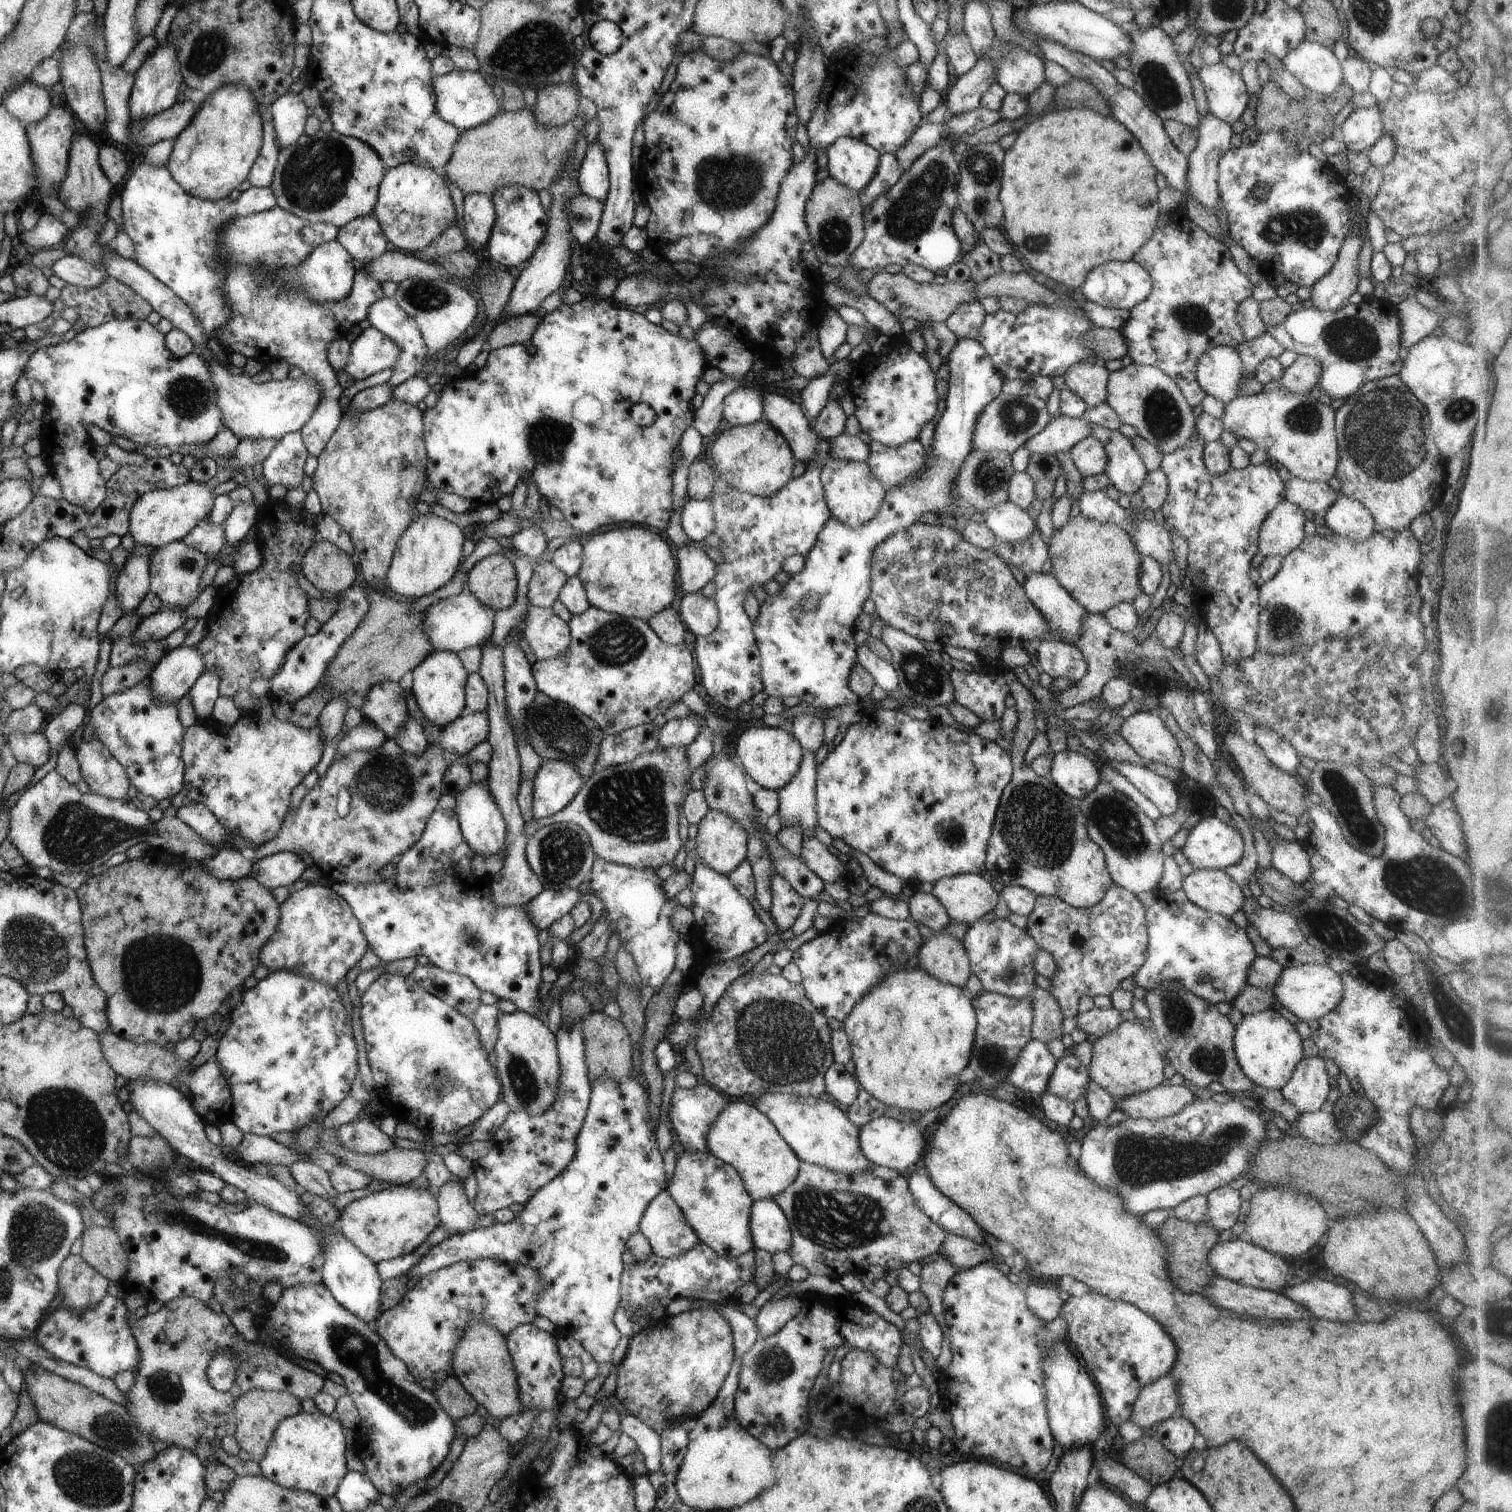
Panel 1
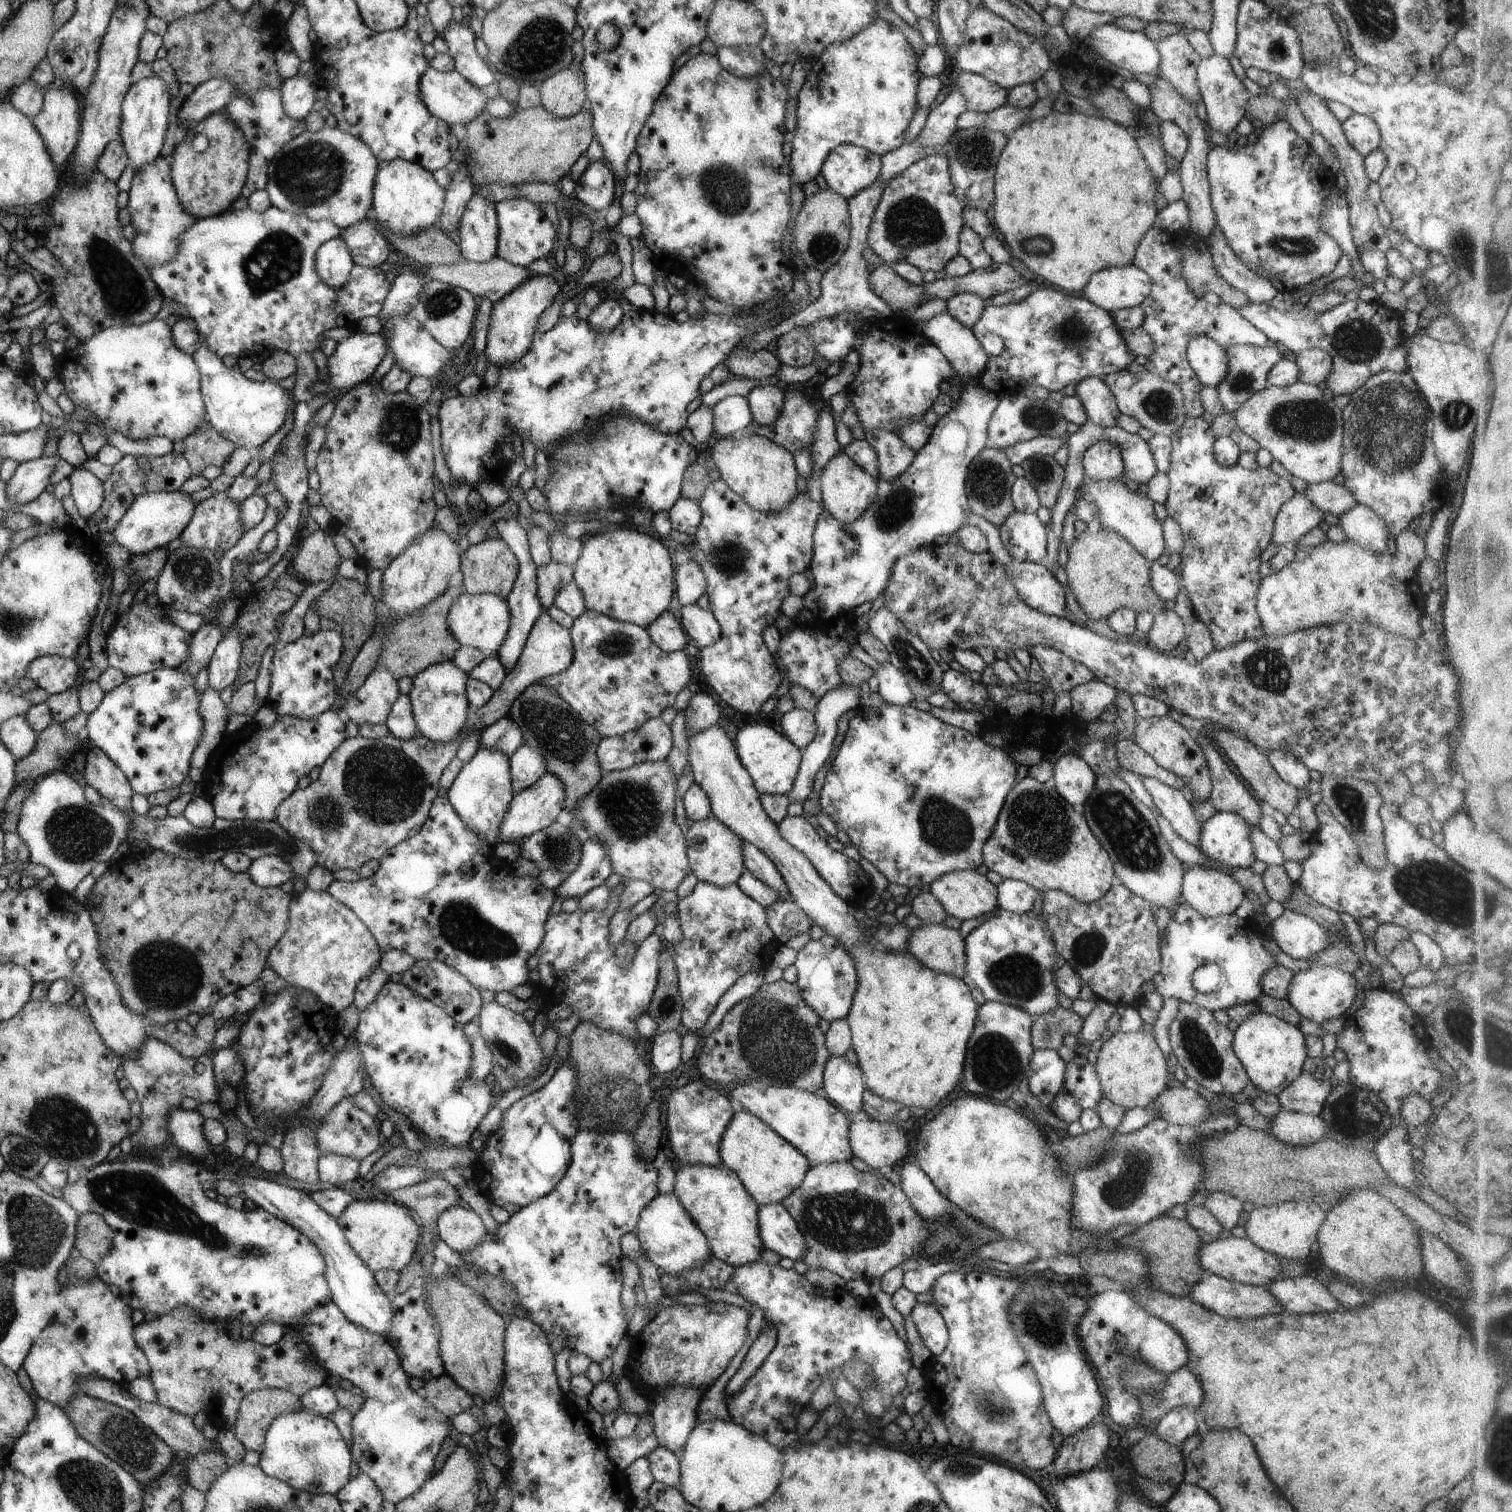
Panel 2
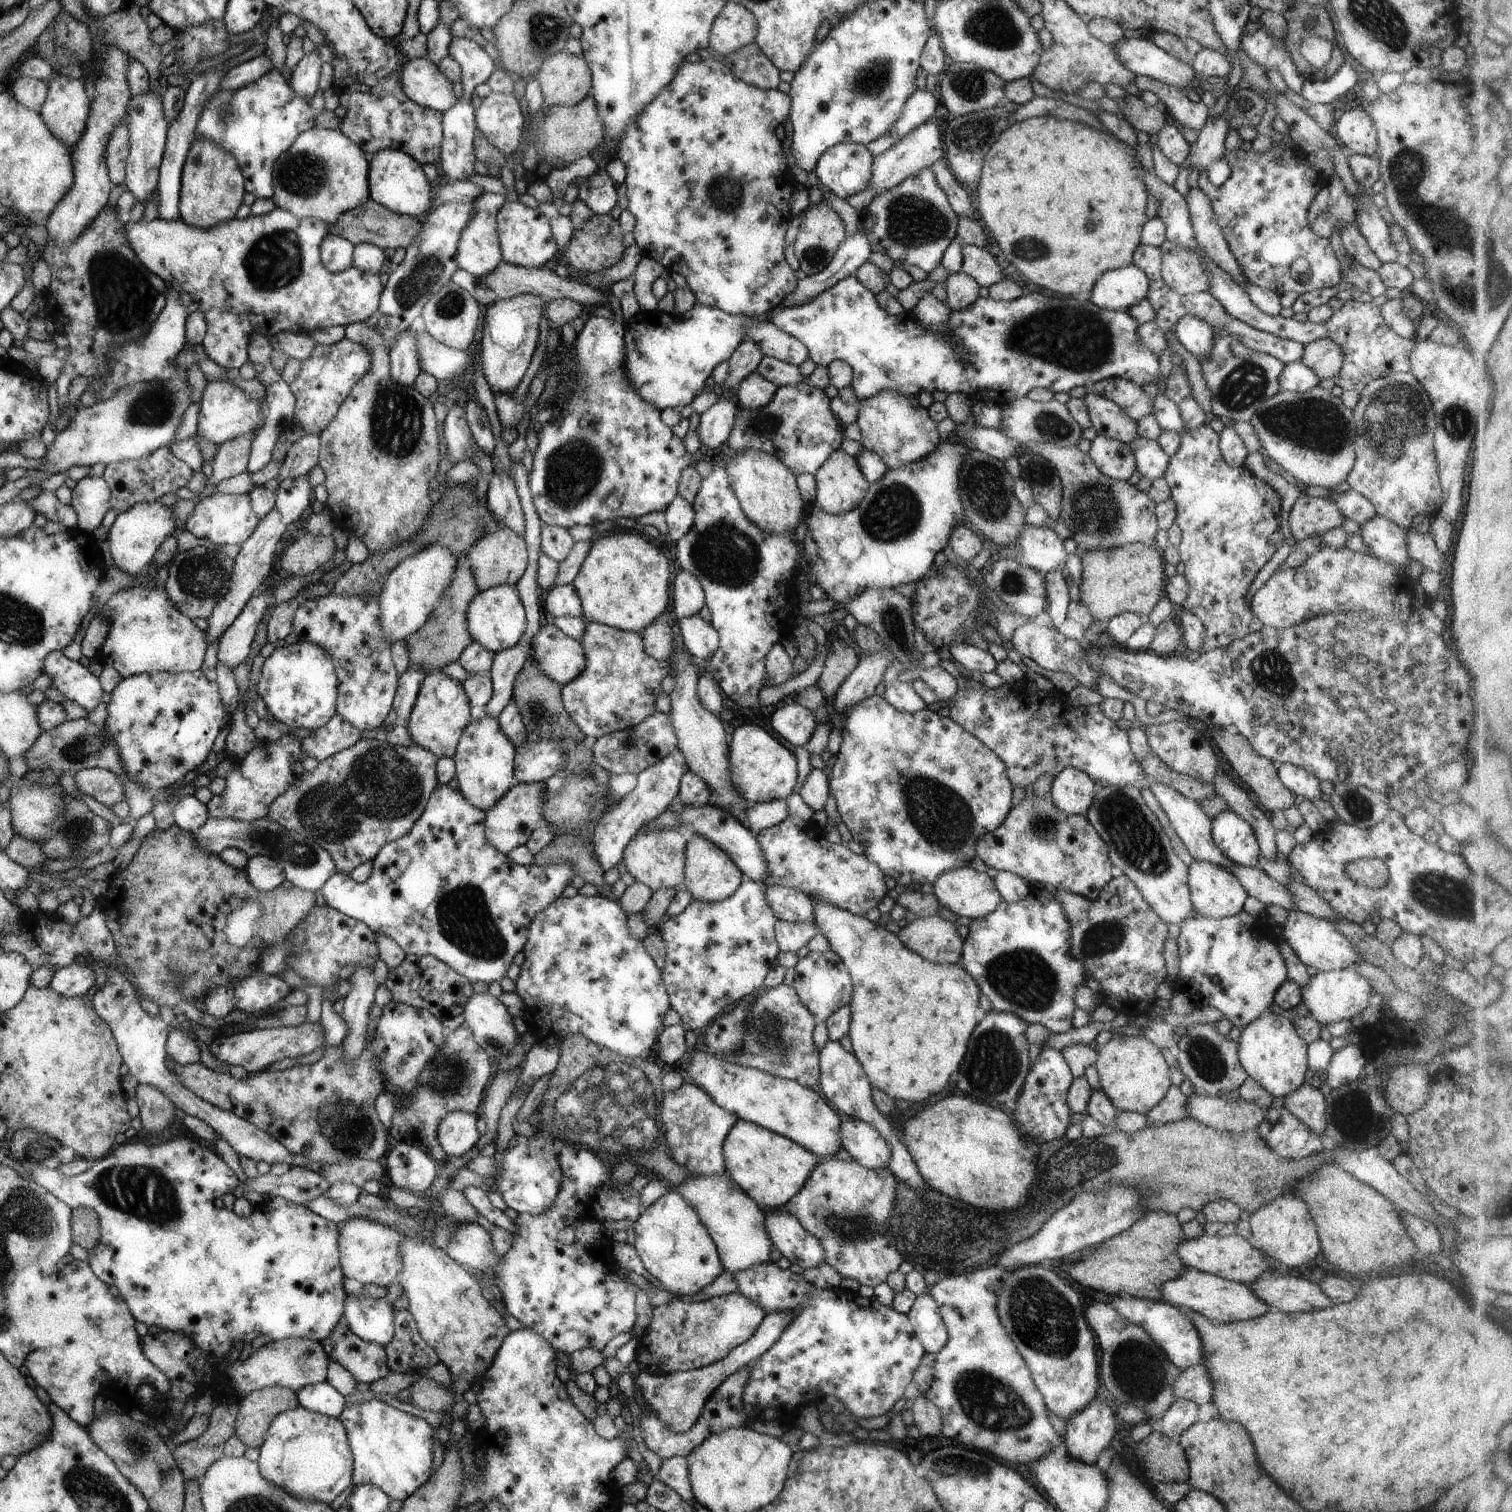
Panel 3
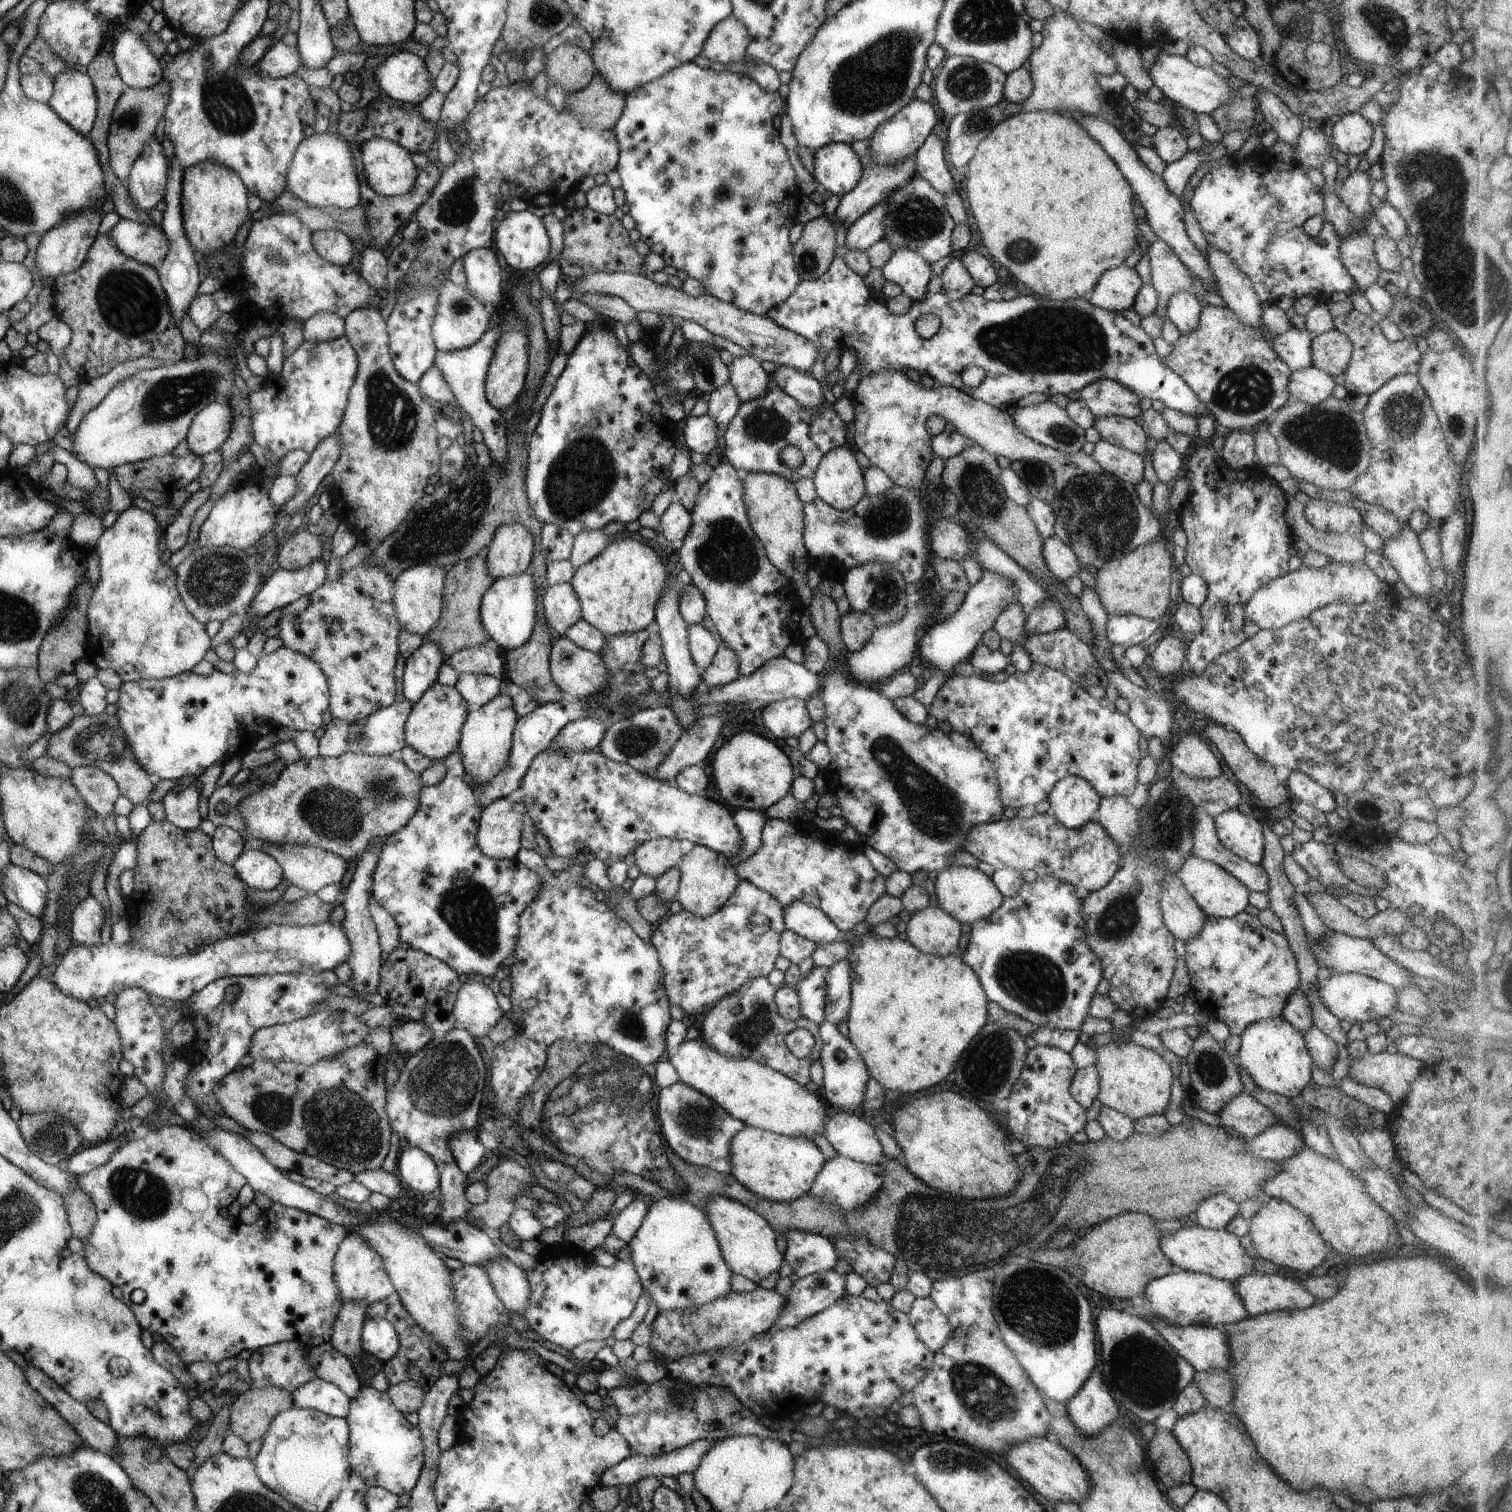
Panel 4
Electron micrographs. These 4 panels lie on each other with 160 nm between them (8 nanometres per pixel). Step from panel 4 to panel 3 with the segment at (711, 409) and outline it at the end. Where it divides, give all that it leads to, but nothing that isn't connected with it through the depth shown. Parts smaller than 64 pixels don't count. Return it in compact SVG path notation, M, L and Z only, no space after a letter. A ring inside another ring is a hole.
M744 339L729 358L729 374L723 382L724 396L731 397L731 390L750 373L753 373L762 360L763 352L760 345L752 339Z

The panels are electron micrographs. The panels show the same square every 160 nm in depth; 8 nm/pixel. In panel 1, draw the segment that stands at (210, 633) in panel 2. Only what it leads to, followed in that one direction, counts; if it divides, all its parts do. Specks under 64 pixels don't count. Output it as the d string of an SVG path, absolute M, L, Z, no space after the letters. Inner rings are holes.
M195 646L166 652L149 674L153 694L166 703L176 704L200 678L205 666Z

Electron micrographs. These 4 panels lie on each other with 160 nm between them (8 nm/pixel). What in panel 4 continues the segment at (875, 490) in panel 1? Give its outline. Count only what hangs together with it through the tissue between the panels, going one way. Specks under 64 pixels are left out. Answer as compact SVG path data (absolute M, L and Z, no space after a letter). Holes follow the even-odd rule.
M845 445L824 455L813 481L817 498L841 511L850 510L867 495L863 470Z

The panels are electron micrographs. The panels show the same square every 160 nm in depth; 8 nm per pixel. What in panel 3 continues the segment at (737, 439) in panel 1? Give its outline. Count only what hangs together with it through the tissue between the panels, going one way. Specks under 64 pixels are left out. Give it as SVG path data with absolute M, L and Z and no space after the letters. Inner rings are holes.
M756 449L736 453L723 464L744 514L756 526L772 534L794 533L803 516L805 502L796 475L775 455Z

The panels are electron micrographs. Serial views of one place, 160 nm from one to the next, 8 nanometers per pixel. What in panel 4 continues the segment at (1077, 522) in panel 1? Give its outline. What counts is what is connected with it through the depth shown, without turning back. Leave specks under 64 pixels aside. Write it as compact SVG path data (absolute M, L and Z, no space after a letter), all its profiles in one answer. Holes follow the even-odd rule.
M1161 536L1151 543L1139 546L1122 555L1109 560L1094 575L1094 590L1099 596L1108 616L1138 615L1149 619L1158 619L1170 606L1170 582L1175 569L1171 552L1166 550L1166 542Z

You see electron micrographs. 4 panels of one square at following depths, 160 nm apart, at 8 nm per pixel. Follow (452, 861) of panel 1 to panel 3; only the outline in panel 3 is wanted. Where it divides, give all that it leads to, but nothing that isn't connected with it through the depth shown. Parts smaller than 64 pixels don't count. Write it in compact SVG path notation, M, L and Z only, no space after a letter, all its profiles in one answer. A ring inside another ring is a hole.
M453 785L446 787L438 786L435 792L431 794L431 800L428 801L427 809L423 812L423 816L419 818L411 832L399 838L398 841L392 841L384 845L373 858L373 871L365 882L356 883L349 873L342 873L336 870L321 886L323 898L330 907L339 910L350 918L364 922L377 935L384 935L385 937L394 939L407 955L418 955L419 957L426 955L435 956L438 960L450 966L452 970L465 976L471 983L500 983L502 978L506 976L506 972L508 972L510 966L512 966L514 956L525 948L529 940L529 930L533 919L546 909L548 905L551 905L557 898L560 898L560 894L564 892L564 888L571 883L572 876L577 873L571 868L569 863L565 862L551 867L539 867L534 864L515 866L511 858L496 850L496 847L492 846L492 843L488 841L485 822L485 812L469 803L456 787Z

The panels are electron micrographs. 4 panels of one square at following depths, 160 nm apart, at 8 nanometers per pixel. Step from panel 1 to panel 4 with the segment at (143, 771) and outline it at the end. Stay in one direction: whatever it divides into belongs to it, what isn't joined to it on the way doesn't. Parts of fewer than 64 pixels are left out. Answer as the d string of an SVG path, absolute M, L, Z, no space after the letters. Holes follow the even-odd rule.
M284 646L271 654L262 654L250 674L239 673L234 676L232 673L223 673L220 670L215 670L211 675L203 676L194 673L194 671L190 671L186 674L179 674L173 677L128 681L119 686L118 692L119 699L115 703L115 715L119 720L120 728L122 729L122 732L124 732L126 742L132 751L134 760L138 762L149 775L156 774L156 776L159 776L164 780L174 779L174 781L176 781L178 778L182 778L182 776L190 775L199 778L202 775L202 772L206 770L206 766L212 766L212 764L216 764L217 762L220 762L229 768L229 765L234 765L238 762L240 758L250 750L252 743L260 737L257 733L257 728L260 725L266 725L273 731L278 728L285 728L288 730L297 730L300 732L310 731L314 733L318 728L325 729L330 722L334 720L334 716L332 716L330 709L330 682L323 668L308 655L302 654L300 651L293 651Z

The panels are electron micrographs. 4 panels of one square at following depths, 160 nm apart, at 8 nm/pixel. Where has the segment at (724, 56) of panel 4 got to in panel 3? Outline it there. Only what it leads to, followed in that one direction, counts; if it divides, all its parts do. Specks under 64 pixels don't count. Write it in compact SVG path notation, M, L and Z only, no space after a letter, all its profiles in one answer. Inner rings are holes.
M727 1L711 26L709 46L727 55L747 44L757 35L756 17L745 6Z

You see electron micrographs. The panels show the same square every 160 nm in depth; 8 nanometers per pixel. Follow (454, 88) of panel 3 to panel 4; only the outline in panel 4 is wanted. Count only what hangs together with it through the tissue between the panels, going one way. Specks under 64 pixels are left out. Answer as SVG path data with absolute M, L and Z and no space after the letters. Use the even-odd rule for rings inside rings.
M406 49L388 56L376 70L376 81L382 94L412 105L419 105L435 89L426 60Z

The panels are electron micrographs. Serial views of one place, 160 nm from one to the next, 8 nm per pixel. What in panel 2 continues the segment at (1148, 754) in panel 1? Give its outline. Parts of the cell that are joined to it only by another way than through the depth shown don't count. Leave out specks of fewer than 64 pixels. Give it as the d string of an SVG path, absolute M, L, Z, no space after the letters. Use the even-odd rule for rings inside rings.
M1168 715L1162 718L1138 719L1132 740L1144 752L1147 752L1158 766L1179 776L1185 782L1185 786L1192 790L1195 800L1198 802L1209 800L1213 789L1210 769L1204 758L1202 747L1198 745L1190 730L1178 721L1172 720Z

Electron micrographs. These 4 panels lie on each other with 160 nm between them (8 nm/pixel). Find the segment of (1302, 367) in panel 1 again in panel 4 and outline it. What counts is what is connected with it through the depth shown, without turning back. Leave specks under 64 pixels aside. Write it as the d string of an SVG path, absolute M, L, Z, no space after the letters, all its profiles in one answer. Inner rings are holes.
M1334 328L1314 335L1311 340L1313 366L1333 377L1344 373L1348 368L1352 351L1353 346L1350 339Z

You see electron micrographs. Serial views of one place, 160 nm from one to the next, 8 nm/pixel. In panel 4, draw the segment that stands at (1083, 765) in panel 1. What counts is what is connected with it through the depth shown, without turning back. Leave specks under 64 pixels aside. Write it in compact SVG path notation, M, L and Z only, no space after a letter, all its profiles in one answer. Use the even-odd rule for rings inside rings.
M1070 775L1060 779L1052 787L1047 799L1050 802L1047 812L1055 816L1065 827L1075 829L1085 822L1095 819L1095 812L1098 810L1101 796L1085 778Z

